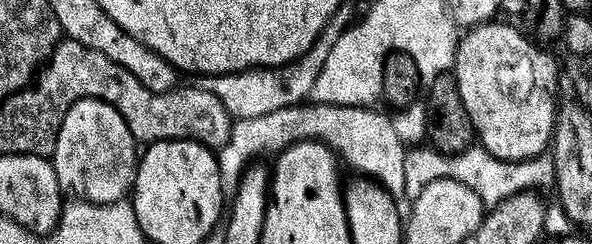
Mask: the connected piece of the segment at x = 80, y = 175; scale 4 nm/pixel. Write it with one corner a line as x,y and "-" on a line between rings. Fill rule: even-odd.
83,99
66,113
50,162
65,196
86,203
118,203
133,190
138,144
114,105
101,99

